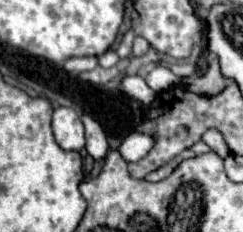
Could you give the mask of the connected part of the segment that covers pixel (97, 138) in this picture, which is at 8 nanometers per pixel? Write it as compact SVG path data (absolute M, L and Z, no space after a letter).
M82 116L84 128L86 128L86 150L94 160L104 158L108 152L108 134L99 122L96 122L92 116Z

